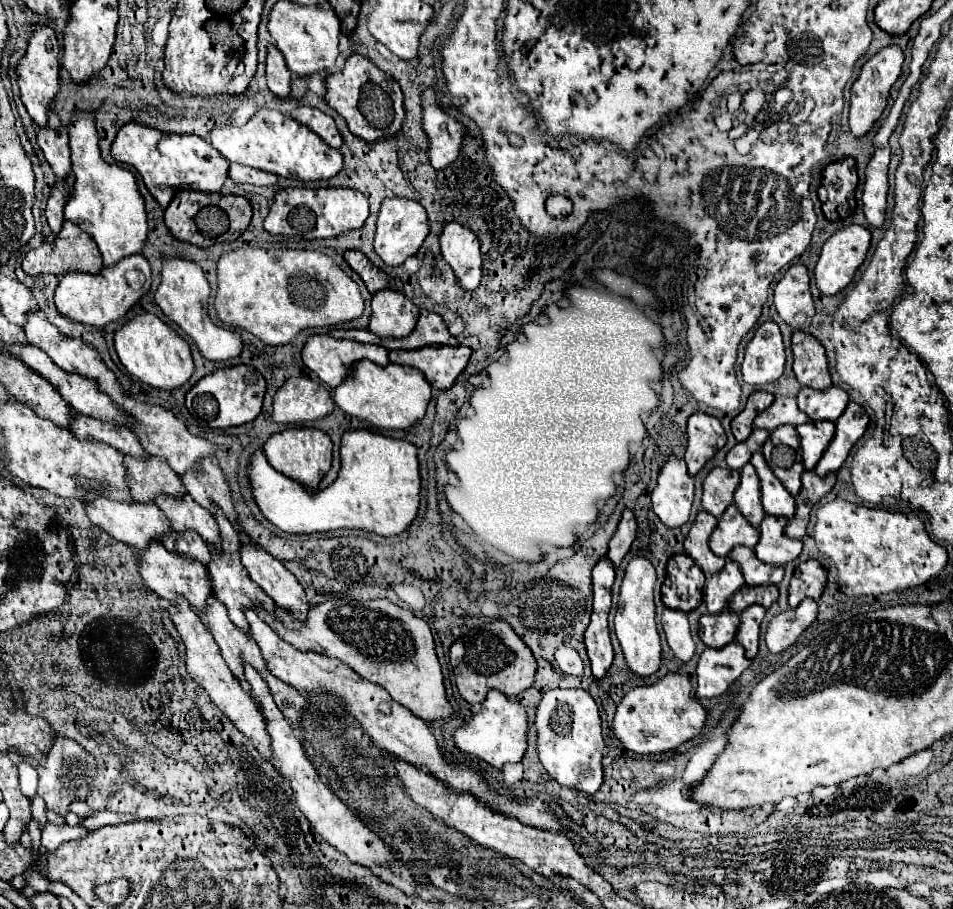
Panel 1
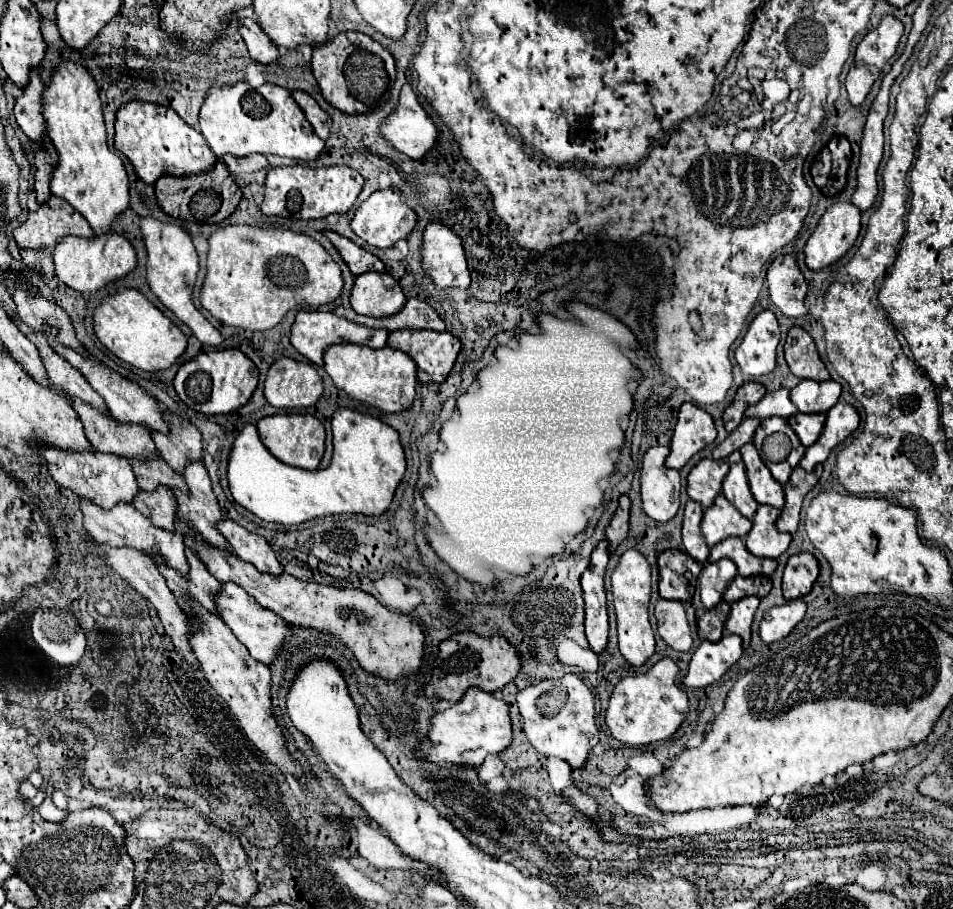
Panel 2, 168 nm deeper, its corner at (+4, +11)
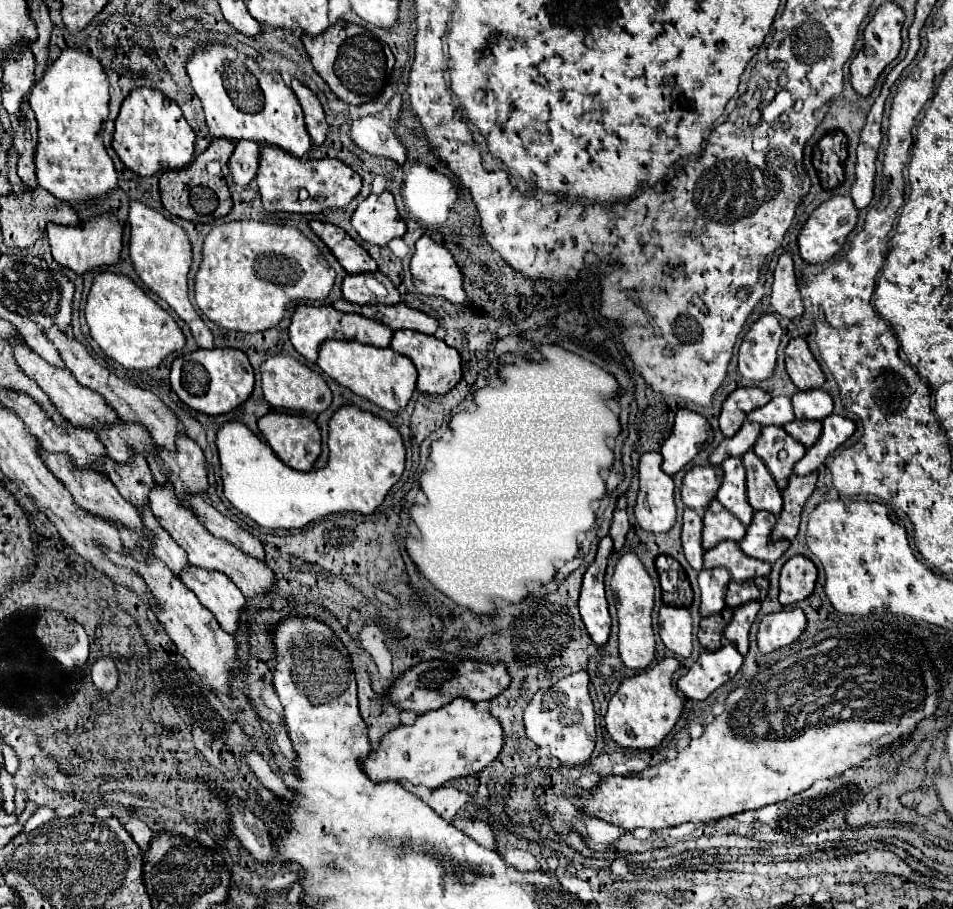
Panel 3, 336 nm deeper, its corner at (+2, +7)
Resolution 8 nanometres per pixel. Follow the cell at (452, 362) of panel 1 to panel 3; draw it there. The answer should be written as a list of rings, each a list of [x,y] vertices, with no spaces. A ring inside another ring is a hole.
[[[395,331],[391,339],[391,349],[397,353],[403,353],[405,357],[411,359],[411,363],[417,369],[417,389],[421,393],[431,393],[431,395],[445,395],[451,391],[459,381],[461,381],[461,357],[457,349],[449,347],[445,341],[435,339],[431,335],[423,335],[417,331]]]

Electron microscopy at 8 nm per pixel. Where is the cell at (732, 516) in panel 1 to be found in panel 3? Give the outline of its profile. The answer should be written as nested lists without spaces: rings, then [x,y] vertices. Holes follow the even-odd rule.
[[[713,499],[703,515],[703,549],[711,549],[725,539],[741,541],[743,537],[745,525],[741,525],[737,517],[731,517],[731,513],[727,513],[727,509]]]

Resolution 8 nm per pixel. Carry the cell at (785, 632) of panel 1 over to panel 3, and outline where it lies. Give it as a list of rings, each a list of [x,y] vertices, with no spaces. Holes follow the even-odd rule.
[[[799,607],[769,613],[761,619],[757,631],[757,647],[761,653],[771,653],[791,645],[805,631],[805,613]]]

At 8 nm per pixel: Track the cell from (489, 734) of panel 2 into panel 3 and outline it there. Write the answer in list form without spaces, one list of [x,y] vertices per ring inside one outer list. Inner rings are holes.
[[[457,697],[451,703],[439,707],[437,711],[429,711],[425,715],[419,715],[413,725],[401,725],[387,735],[381,737],[379,745],[371,749],[365,761],[361,761],[365,773],[369,779],[385,783],[385,781],[397,781],[397,783],[411,783],[411,785],[425,785],[429,789],[437,789],[445,785],[451,779],[473,775],[481,769],[485,769],[501,751],[503,745],[503,729],[499,721],[489,711],[477,711],[469,699]]]

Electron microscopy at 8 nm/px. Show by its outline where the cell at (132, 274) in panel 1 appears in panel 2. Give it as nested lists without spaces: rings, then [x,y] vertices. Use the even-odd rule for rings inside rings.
[[[109,233],[93,239],[65,237],[61,243],[57,243],[53,259],[55,259],[57,279],[79,293],[97,293],[105,285],[123,279],[137,267],[133,245],[119,233]]]

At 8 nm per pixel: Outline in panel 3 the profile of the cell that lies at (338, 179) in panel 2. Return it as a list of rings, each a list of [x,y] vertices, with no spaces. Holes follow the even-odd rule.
[[[259,145],[259,169],[257,169],[255,181],[259,185],[259,195],[267,211],[289,211],[289,213],[321,213],[327,207],[345,207],[361,189],[361,177],[343,161],[327,159],[327,157],[325,159],[299,159],[273,145]],[[301,189],[309,191],[309,197],[305,201],[299,199]]]

